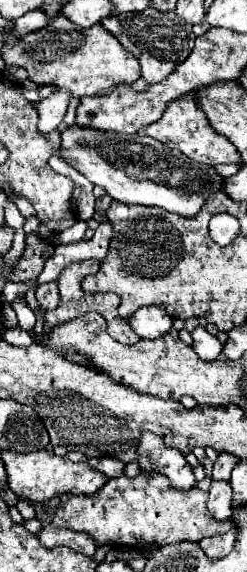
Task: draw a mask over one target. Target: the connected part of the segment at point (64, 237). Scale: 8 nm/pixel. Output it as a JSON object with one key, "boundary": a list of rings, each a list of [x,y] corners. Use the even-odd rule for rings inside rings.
{"boundary":[[[77,220],[77,222],[75,222],[75,226],[71,226],[71,228],[63,230],[63,232],[59,232],[59,234],[57,234],[57,240],[59,240],[59,244],[81,242],[81,240],[83,240],[83,234],[85,234],[85,230],[87,230],[87,224]]]}

